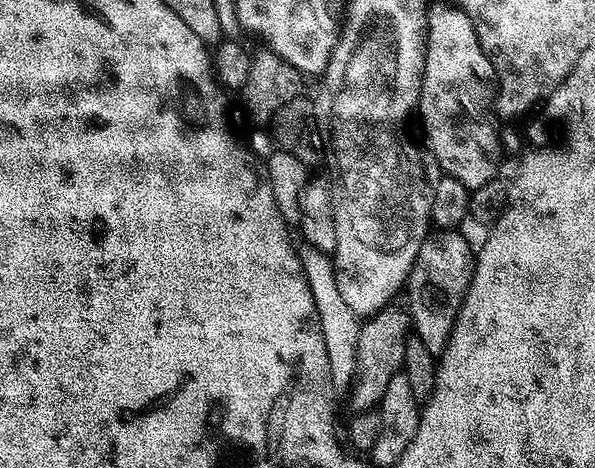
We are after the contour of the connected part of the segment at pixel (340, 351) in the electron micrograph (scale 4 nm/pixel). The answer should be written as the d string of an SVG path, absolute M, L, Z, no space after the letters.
M307 246L301 247L299 254L302 270L306 274L306 282L310 286L310 294L314 294L314 306L318 310L322 338L326 338L326 358L330 358L330 378L333 389L337 393L347 393L356 375L356 347L362 323L361 317L357 316L354 310L350 310L350 306L346 306L342 293L338 291L333 257Z

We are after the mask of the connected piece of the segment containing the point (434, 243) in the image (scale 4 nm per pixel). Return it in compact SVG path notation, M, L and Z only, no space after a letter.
M458 230L433 231L422 242L418 258L414 258L406 285L406 307L412 318L412 332L434 357L443 355L450 342L450 334L472 281L473 267L474 251Z

